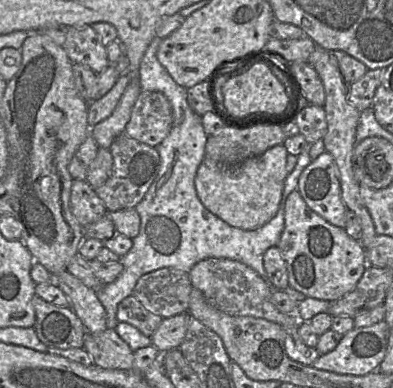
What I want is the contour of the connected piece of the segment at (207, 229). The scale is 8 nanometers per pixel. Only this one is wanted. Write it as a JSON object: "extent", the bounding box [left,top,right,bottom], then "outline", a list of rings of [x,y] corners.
{"extent":[95,36,311,329],"outline":[[[155,36],[147,47],[139,66],[141,90],[163,93],[169,100],[173,123],[167,137],[155,148],[160,156],[157,176],[144,198],[134,207],[140,216],[138,235],[132,239],[131,249],[119,261],[123,265],[121,274],[111,283],[95,291],[106,310],[106,325],[114,329],[118,323],[119,303],[132,295],[138,279],[146,273],[173,268],[189,273],[191,268],[207,258],[226,258],[239,261],[252,268],[267,281],[263,257],[265,252],[277,246],[285,225],[285,202],[289,194],[297,190],[299,177],[311,162],[310,146],[298,155],[295,168],[285,180],[279,210],[268,223],[255,230],[243,230],[228,225],[202,204],[195,189],[195,176],[205,158],[208,139],[202,126],[201,116],[196,114],[187,102],[187,89],[178,85],[157,59],[157,49],[162,39]]]}

